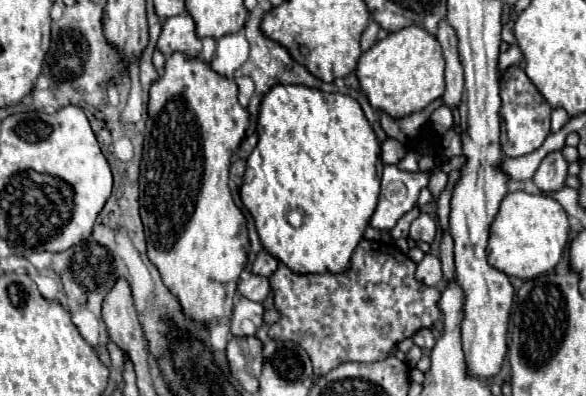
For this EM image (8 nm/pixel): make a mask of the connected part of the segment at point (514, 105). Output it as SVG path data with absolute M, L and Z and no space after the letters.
M513 65L501 73L501 147L507 157L521 157L535 149L539 149L545 141L549 131L549 117L551 107L545 103L541 93L535 89L535 85L529 81L527 73L521 65Z

